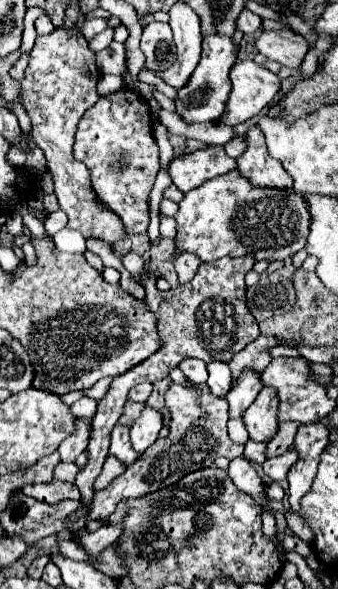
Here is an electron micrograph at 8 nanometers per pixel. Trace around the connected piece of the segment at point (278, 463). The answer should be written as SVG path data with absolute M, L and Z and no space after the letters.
M286 451L284 455L280 455L280 457L272 457L272 459L266 459L264 461L264 465L262 465L262 469L264 469L264 473L266 473L266 477L270 479L270 481L282 481L282 479L286 479L286 475L288 475L288 471L290 471L290 467L294 465L294 461L298 459L298 453L296 451Z

